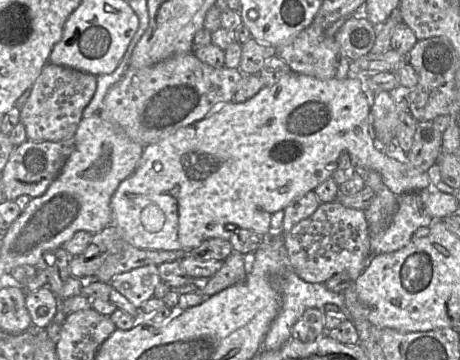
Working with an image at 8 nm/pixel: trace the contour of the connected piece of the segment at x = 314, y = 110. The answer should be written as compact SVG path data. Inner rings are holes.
M290 72L282 76L275 84L264 86L260 91L244 102L230 101L220 105L205 118L164 136L160 140L144 146L141 158L139 159L134 172L123 180L111 198L111 209L113 212L112 224L117 226L121 237L128 244L143 249L151 250L192 250L198 247L203 241L210 238L220 238L229 240L234 231L228 231L226 224L236 225L239 229L253 230L257 233L268 235L270 233L270 221L272 215L284 209L295 197L311 191L328 178L332 177L337 169L337 161L340 154L346 151L351 156L355 170L375 170L381 177L383 183L395 194L421 191L428 188L432 182L427 172L414 168L407 162L401 162L395 158L387 156L381 148L376 147L371 125L370 110L372 106L372 96L366 90L362 76L348 76L343 79L319 79L313 76ZM148 205L159 206L165 214L165 223L158 232L147 231L141 223L141 212Z

